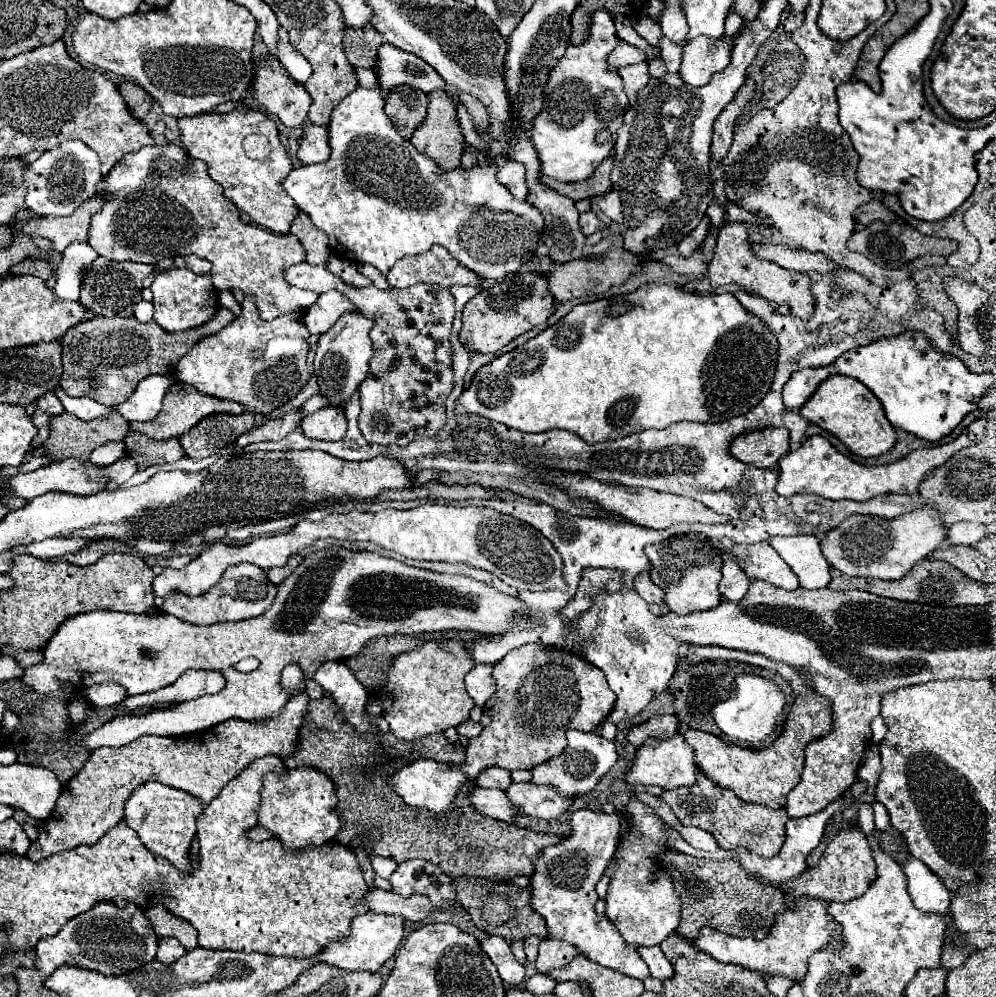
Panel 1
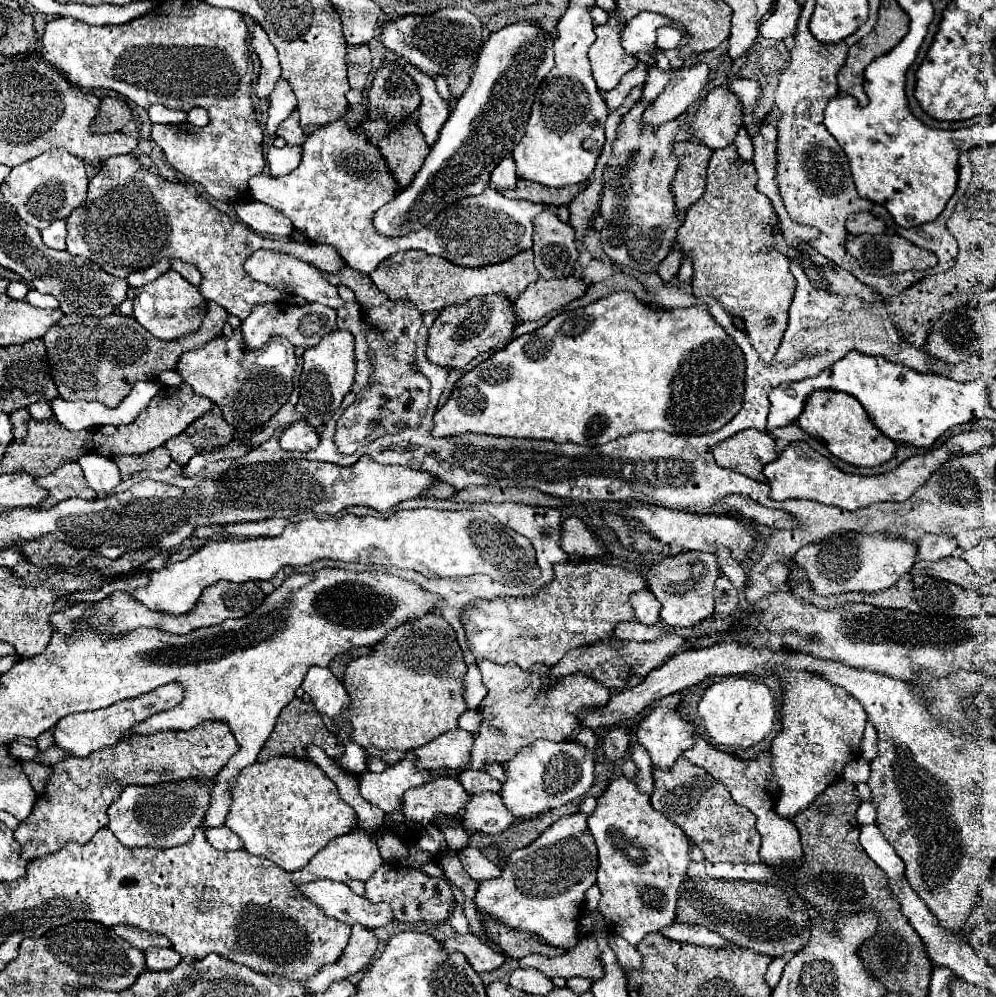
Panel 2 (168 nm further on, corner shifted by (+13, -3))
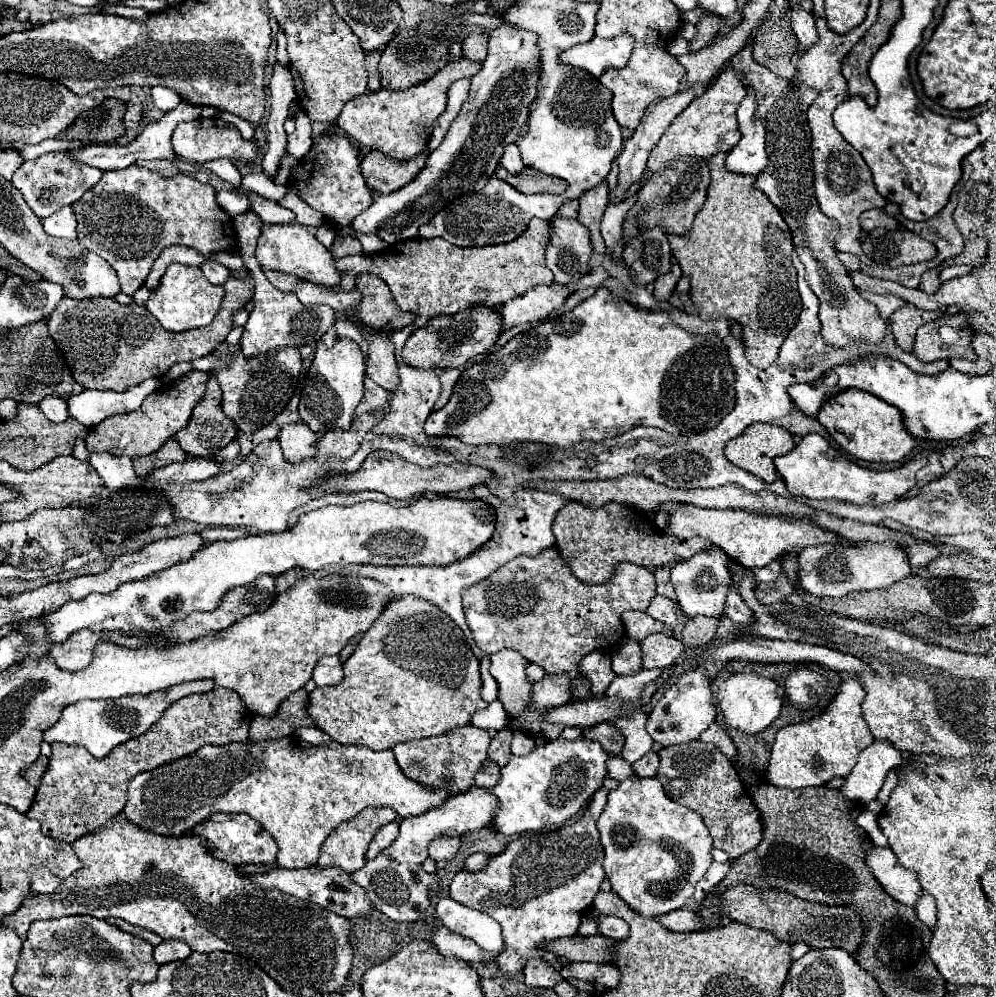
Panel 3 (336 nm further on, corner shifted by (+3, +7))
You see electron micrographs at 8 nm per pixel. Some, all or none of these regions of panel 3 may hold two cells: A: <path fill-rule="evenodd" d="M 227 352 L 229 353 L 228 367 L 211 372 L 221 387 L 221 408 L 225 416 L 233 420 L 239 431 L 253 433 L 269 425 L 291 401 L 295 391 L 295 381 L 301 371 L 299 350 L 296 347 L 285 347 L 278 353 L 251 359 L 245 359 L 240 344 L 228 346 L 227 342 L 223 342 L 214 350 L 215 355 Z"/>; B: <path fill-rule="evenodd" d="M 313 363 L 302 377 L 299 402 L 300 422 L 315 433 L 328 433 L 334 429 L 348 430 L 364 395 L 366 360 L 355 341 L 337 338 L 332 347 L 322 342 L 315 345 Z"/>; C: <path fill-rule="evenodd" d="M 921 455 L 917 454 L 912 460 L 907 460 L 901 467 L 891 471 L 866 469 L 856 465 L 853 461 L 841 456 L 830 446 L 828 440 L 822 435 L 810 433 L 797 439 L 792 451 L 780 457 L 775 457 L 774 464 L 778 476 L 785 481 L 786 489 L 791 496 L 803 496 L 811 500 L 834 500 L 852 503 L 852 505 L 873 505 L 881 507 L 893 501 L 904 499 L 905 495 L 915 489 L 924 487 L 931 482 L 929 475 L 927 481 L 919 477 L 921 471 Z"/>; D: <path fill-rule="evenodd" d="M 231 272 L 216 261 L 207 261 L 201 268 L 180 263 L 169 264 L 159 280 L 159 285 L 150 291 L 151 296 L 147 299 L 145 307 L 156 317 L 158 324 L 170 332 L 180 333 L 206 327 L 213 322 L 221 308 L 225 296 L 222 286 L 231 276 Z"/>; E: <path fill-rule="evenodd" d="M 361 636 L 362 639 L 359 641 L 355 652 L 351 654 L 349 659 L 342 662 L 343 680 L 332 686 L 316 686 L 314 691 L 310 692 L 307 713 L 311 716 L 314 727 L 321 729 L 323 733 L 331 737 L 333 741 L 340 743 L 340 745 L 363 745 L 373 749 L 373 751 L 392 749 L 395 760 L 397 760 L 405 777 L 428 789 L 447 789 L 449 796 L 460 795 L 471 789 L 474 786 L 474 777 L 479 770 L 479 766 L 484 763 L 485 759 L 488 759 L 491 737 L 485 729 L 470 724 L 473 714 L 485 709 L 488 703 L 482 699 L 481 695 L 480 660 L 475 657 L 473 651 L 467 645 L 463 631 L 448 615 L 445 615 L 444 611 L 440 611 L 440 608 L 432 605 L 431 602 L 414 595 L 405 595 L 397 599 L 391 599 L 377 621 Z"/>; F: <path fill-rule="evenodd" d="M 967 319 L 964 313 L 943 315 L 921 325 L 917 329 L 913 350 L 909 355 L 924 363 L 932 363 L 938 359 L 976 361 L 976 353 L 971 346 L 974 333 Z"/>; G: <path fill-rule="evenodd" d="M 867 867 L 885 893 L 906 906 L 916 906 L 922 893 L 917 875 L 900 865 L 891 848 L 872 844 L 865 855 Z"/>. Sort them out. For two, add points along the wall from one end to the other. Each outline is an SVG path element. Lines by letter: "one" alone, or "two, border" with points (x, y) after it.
A: one
B: one
C: one
D: two, border (200, 268), (200, 271), (206, 278), (221, 286)
E: two, border (469, 724), (453, 727), (434, 736), (397, 742), (392, 748)
F: one
G: one

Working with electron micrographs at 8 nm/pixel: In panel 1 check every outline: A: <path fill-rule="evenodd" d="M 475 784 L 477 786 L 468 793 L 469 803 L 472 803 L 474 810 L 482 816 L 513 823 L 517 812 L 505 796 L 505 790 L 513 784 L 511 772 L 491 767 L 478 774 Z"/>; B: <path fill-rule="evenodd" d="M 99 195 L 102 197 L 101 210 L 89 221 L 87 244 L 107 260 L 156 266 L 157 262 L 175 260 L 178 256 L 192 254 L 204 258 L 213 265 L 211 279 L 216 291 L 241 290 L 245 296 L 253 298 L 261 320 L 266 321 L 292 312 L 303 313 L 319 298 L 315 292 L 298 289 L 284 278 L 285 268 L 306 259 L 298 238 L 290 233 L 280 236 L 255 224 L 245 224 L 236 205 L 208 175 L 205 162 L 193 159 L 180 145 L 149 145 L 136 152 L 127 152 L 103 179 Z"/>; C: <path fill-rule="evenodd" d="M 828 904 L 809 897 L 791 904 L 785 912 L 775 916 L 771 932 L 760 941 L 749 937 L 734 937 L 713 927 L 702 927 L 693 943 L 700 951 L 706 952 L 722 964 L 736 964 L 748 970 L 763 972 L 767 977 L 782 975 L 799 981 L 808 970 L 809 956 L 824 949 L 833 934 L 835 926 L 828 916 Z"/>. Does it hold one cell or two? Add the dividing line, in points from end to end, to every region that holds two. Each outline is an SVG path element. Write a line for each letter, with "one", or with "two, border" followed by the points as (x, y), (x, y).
A: two, border (477, 785), (491, 788), (504, 791)
B: one
C: one

